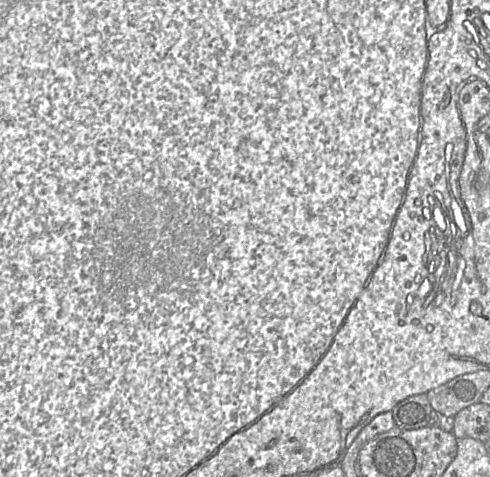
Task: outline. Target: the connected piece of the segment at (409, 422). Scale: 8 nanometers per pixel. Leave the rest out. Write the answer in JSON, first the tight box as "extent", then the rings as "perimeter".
{"extent":[391,393,432,429],"perimeter":[[[422,393],[402,400],[391,412],[398,428],[418,429],[428,426],[432,410],[426,393]]]}

